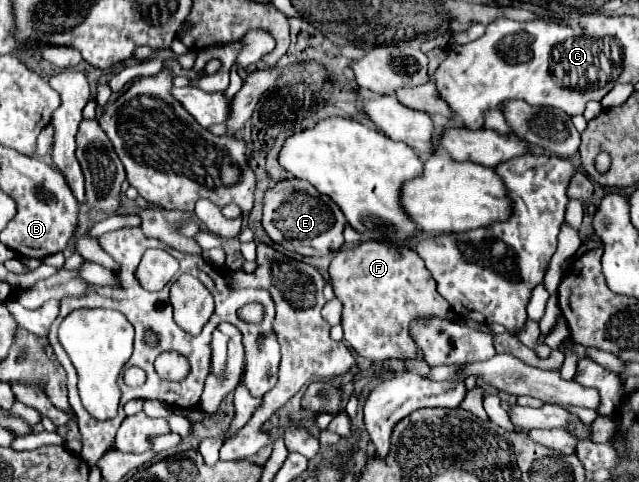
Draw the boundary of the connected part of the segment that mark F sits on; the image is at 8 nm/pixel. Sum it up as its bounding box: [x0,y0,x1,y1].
[329,240,457,360]

